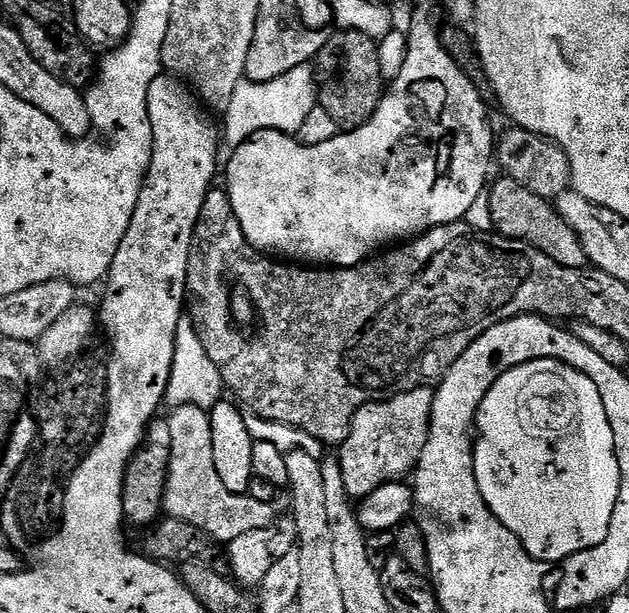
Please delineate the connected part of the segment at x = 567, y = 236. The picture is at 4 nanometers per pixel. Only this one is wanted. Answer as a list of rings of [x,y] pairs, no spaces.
[[[504,175],[501,178],[501,181],[493,180],[487,190],[493,230],[502,237],[525,241],[527,245],[542,251],[542,255],[554,259],[554,263],[562,267],[584,269],[588,265],[586,251],[582,251],[578,235],[574,235],[572,228],[560,218],[553,202],[549,198],[534,195],[534,191],[522,187],[522,183],[510,176]]]

